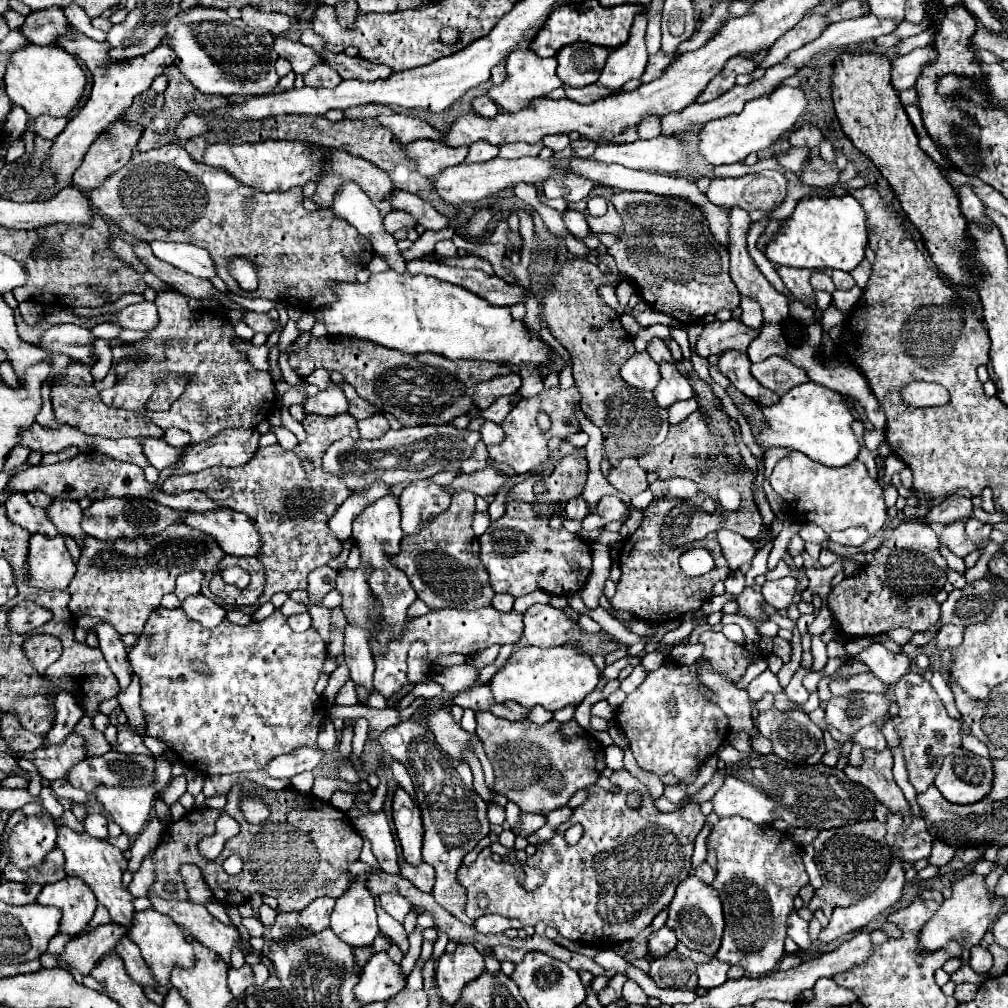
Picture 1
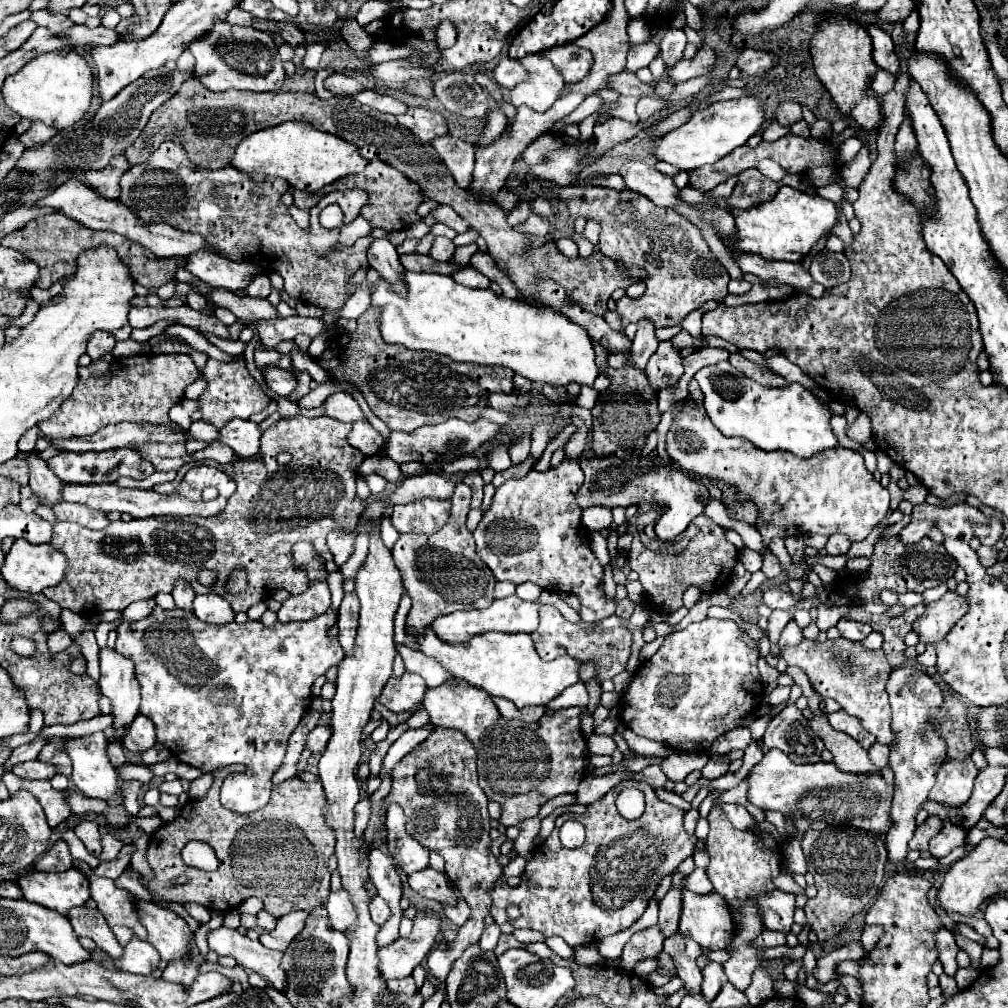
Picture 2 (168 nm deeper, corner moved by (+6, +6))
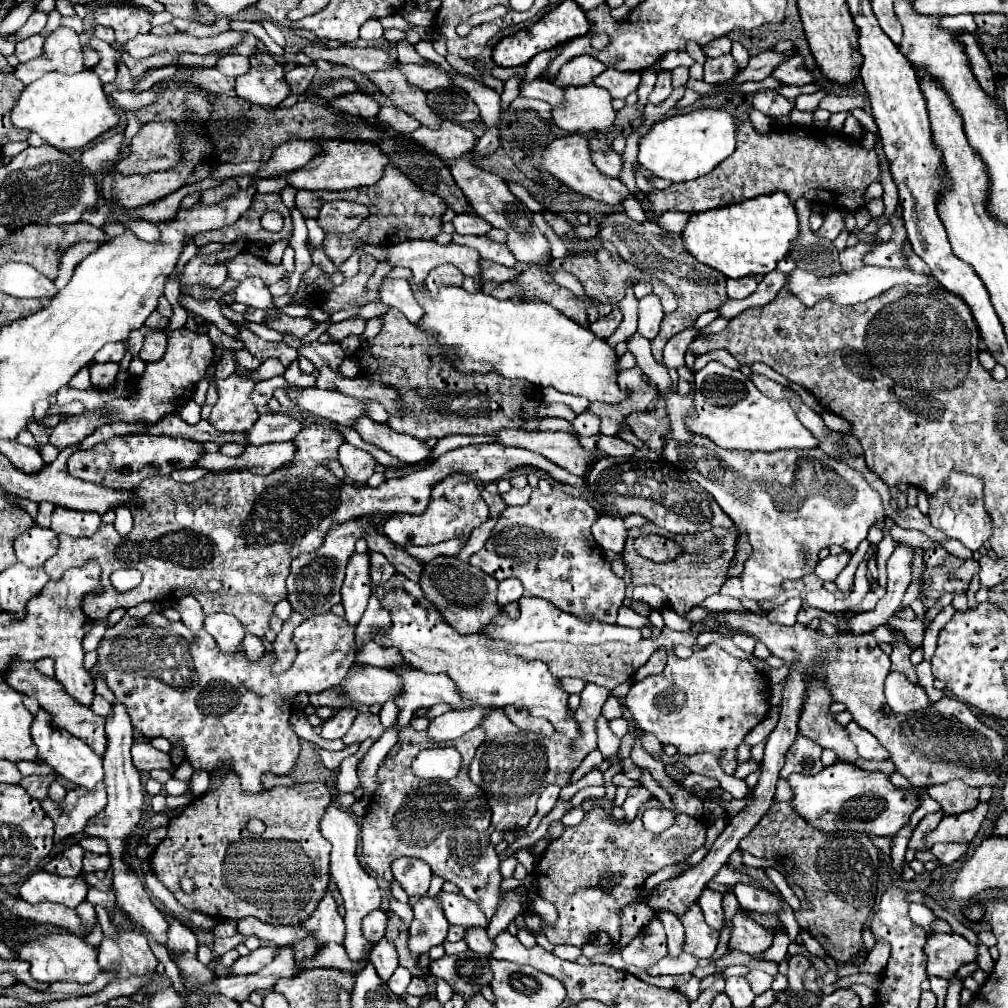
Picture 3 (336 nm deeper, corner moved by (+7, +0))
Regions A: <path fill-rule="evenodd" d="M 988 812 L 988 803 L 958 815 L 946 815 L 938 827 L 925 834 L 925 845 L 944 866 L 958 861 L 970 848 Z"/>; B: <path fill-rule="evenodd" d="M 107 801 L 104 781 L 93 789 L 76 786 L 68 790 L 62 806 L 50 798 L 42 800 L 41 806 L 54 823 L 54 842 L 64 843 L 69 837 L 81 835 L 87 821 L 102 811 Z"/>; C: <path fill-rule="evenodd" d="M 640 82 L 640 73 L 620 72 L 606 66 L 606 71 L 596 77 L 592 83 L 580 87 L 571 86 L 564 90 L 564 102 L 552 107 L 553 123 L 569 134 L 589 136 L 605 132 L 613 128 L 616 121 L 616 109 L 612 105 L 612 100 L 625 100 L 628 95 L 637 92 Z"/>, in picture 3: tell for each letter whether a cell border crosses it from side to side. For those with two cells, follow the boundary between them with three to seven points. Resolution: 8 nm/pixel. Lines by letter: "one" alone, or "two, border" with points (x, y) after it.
A: two, border (969, 845), (964, 842), (937, 842), (930, 850)
B: one
C: two, border (591, 83), (604, 88), (612, 99)

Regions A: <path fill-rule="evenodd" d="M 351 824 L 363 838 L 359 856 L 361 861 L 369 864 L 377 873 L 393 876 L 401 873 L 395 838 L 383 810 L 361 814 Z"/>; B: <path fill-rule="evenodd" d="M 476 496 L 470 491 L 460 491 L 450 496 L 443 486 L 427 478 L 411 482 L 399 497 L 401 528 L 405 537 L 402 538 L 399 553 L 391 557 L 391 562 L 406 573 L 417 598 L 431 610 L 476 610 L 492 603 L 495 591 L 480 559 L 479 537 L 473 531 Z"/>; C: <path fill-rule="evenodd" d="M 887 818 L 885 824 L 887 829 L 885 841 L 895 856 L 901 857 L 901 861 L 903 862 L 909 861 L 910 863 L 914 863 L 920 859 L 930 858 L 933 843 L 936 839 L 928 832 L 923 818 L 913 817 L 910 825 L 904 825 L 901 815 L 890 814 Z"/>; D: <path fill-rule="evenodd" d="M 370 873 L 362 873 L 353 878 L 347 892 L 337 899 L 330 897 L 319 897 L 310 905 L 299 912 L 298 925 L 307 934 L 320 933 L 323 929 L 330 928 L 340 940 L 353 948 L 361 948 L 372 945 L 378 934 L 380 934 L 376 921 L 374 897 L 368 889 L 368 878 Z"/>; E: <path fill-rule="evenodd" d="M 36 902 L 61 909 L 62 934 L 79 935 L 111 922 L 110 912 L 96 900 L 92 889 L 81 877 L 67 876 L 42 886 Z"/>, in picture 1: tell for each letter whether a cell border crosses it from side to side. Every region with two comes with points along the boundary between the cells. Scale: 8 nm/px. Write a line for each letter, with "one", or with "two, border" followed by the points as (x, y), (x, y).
A: two, border (363, 838), (365, 837), (370, 843), (370, 848), (381, 871)
B: two, border (451, 496), (446, 509), (430, 520), (418, 532), (405, 536)
C: one
D: two, border (336, 899), (329, 917), (329, 927)
E: two, border (99, 904), (95, 907), (92, 917), (85, 926), (85, 931)

